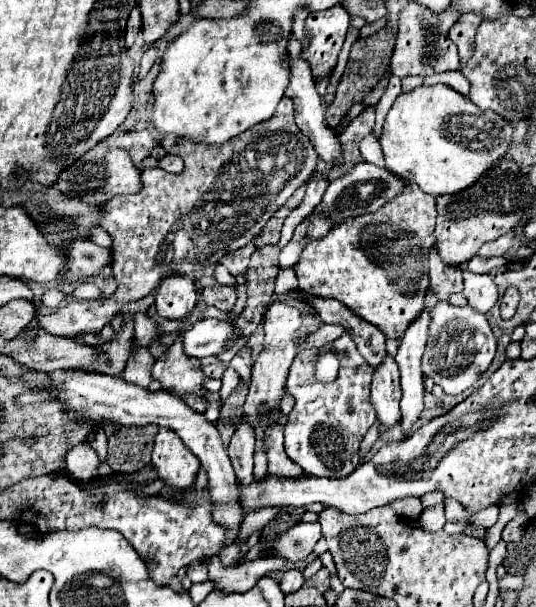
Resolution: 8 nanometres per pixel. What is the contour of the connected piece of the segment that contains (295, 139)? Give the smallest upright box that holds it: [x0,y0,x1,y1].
[36,97,318,337]

